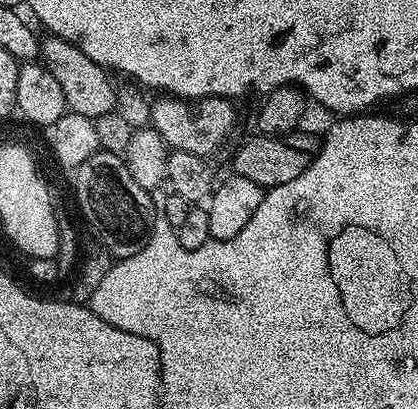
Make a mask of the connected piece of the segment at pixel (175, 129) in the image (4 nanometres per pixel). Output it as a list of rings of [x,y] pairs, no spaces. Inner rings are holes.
[[[164,95],[157,99],[151,104],[151,126],[171,150],[208,157],[225,141],[236,121],[235,104],[229,98],[203,97],[190,102]]]

